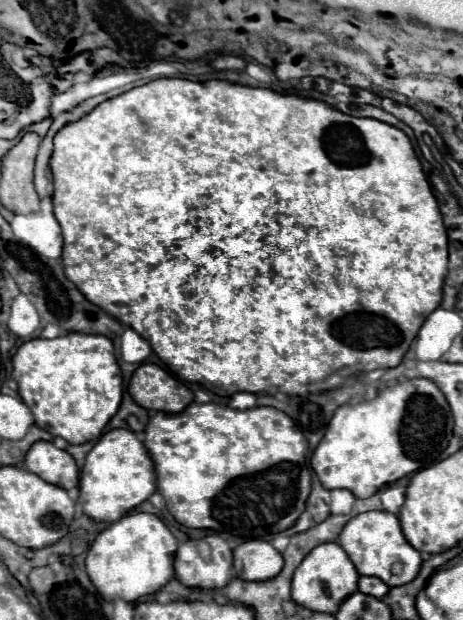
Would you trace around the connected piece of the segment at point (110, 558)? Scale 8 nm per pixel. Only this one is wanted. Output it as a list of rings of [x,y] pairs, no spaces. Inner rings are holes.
[[[130,513],[114,521],[96,537],[86,555],[86,573],[106,601],[122,599],[126,603],[134,603],[144,595],[156,593],[174,577],[172,565],[176,549],[176,537],[156,515]]]

